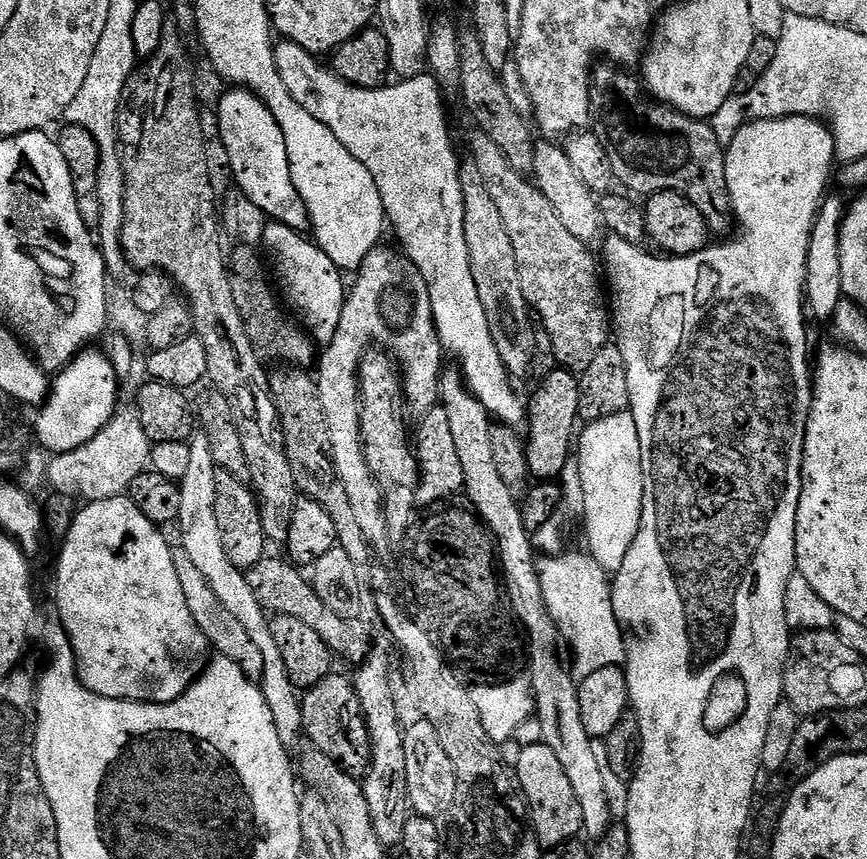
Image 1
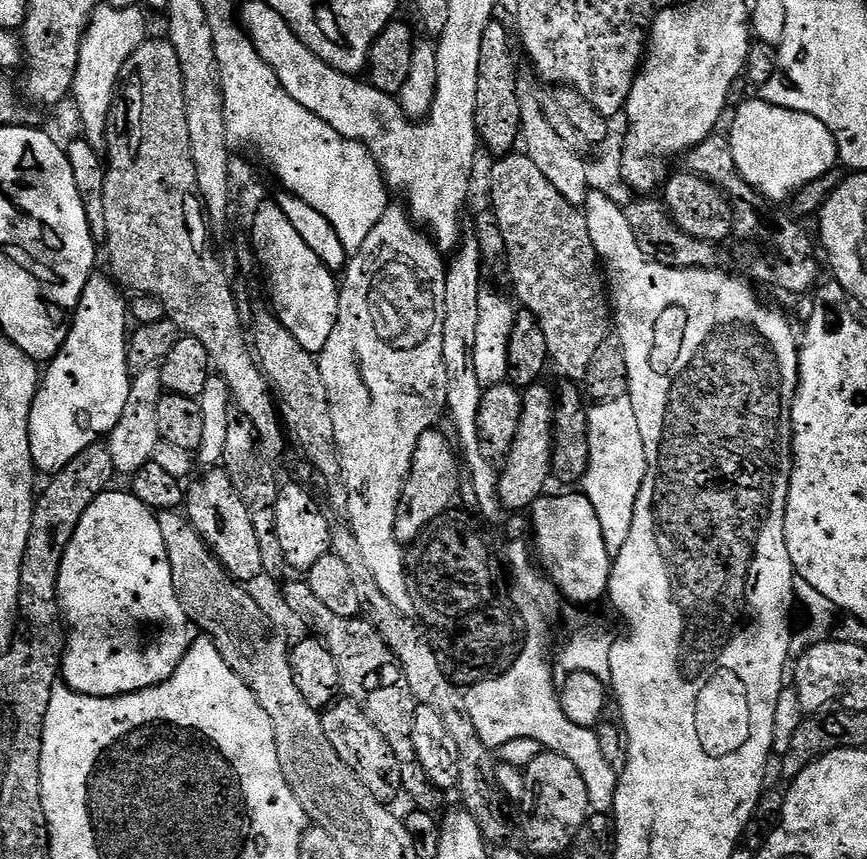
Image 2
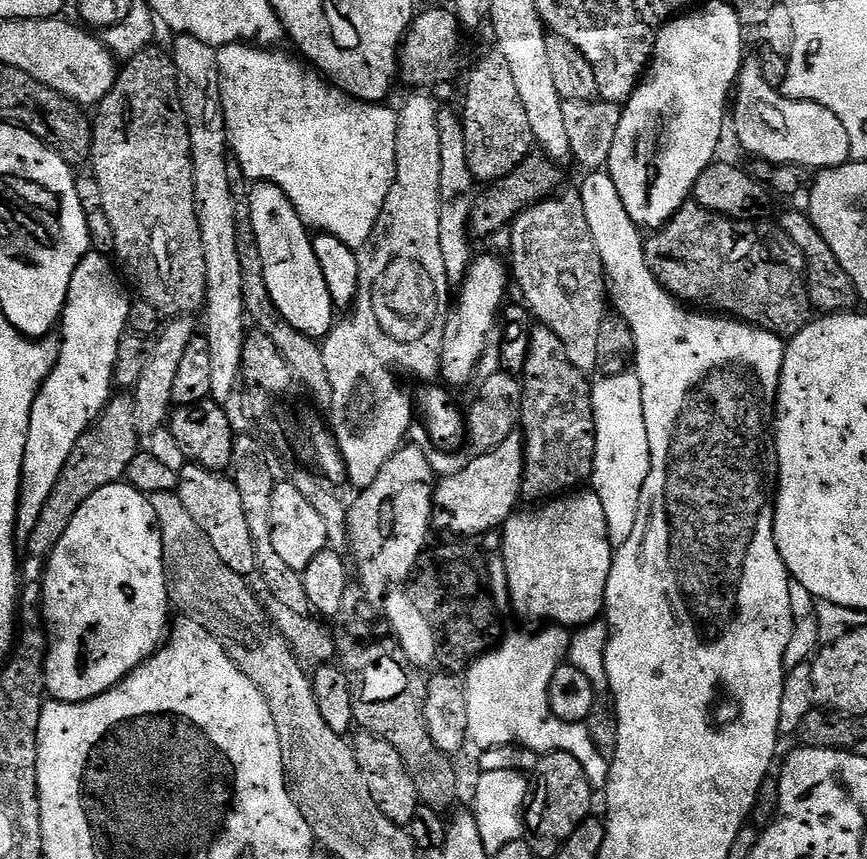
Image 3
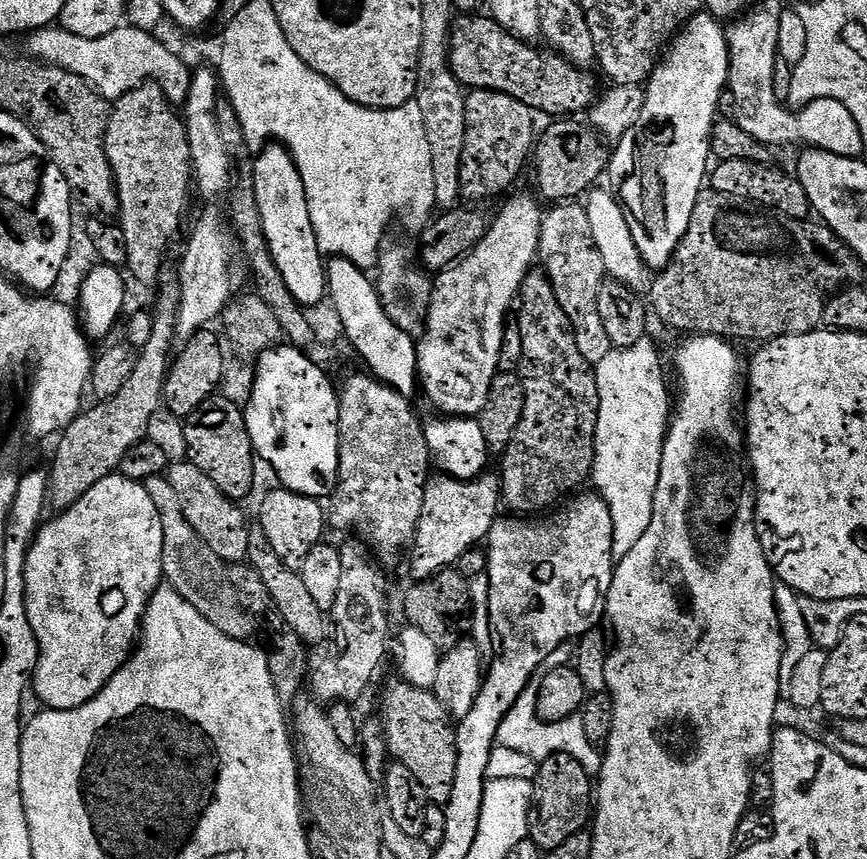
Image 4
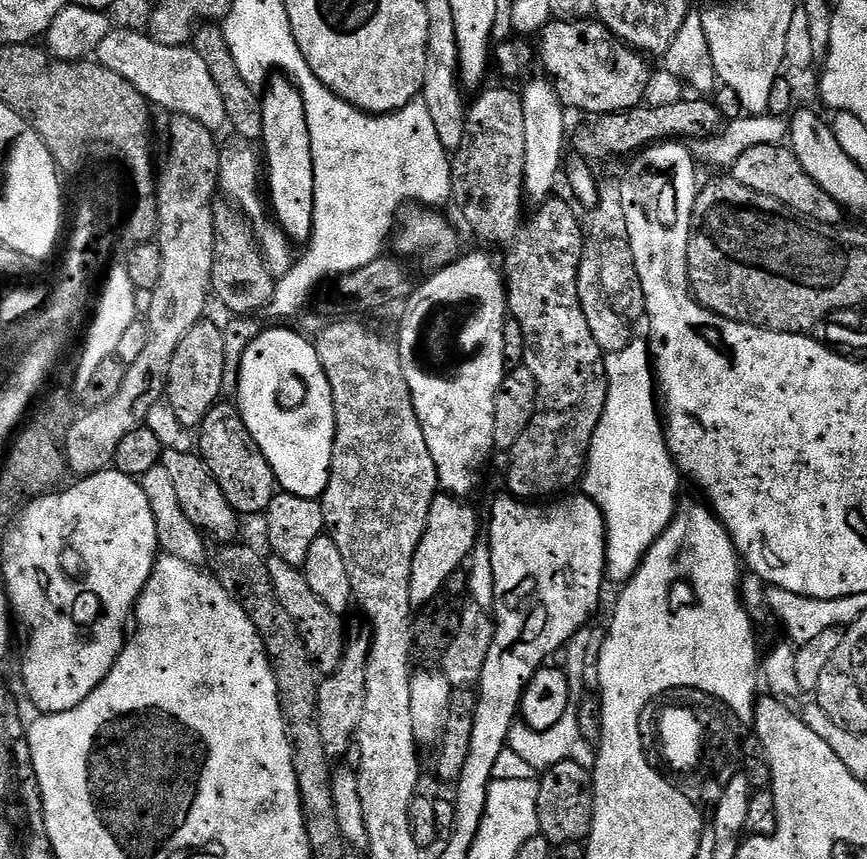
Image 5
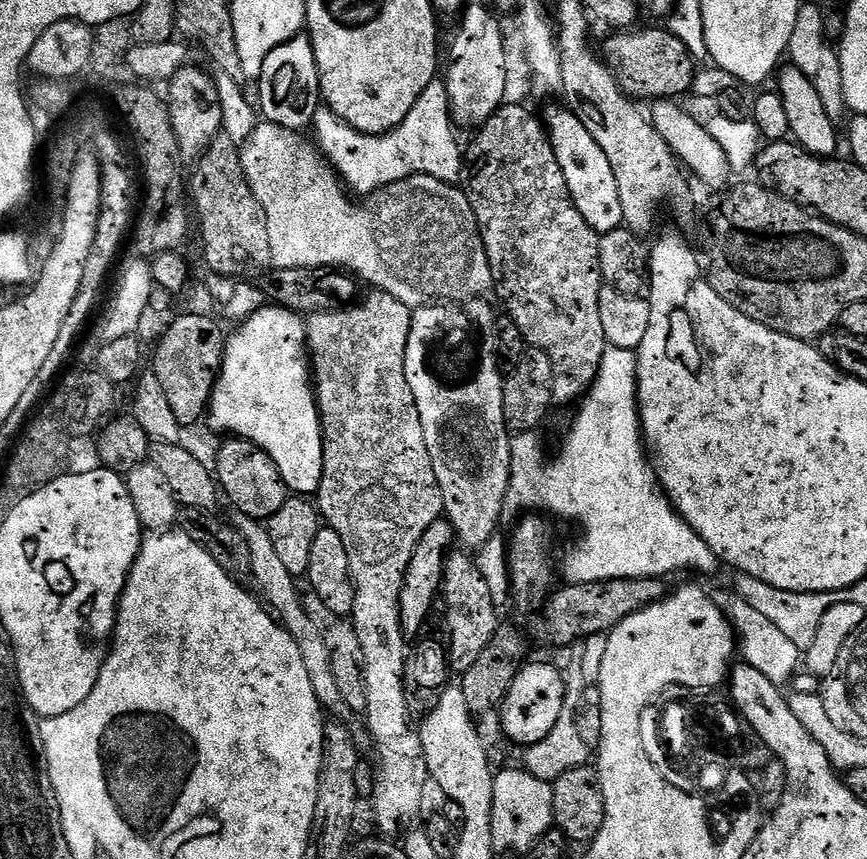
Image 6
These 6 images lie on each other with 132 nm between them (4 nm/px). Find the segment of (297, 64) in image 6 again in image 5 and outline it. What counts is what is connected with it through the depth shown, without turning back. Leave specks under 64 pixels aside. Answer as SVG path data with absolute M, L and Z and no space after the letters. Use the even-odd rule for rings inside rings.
M273 74L268 77L266 87L260 101L262 106L262 160L266 165L266 180L268 176L268 196L272 199L272 212L275 223L293 242L307 242L312 238L314 226L314 158L310 154L310 126L306 126L306 106L301 98L300 89L291 78L283 74Z

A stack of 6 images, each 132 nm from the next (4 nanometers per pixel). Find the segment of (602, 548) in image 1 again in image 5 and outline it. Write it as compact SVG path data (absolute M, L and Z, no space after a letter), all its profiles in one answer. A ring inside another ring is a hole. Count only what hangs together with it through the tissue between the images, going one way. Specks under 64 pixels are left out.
M634 338L630 346L626 346L626 350L607 353L604 373L608 375L608 397L588 451L588 466L582 477L582 492L600 507L604 515L604 525L608 531L607 579L611 583L613 580L616 586L623 586L639 570L650 546L654 546L656 539L676 519L678 501L682 496L682 473L676 467L672 453L668 451L666 428L658 411L658 385L654 379L649 341Z

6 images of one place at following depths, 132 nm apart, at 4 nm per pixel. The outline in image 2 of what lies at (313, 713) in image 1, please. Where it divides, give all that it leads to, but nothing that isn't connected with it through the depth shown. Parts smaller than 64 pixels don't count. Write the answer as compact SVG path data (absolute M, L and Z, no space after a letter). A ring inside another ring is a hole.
M350 698L339 699L323 711L321 722L326 738L329 739L330 746L337 751L338 758L342 759L346 766L350 766L350 770L353 770L358 780L366 786L374 800L386 805L394 803L403 789L401 764L389 742L375 729L374 722L366 717L360 705Z

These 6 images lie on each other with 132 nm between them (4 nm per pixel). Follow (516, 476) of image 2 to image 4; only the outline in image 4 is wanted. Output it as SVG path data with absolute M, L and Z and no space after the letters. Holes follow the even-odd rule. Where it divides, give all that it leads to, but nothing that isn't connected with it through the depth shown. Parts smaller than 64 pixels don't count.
M436 474L429 479L422 498L422 514L418 518L412 552L412 580L428 580L442 570L459 565L459 560L475 544L483 545L501 511L500 477L485 474L476 480L455 480L453 476Z

